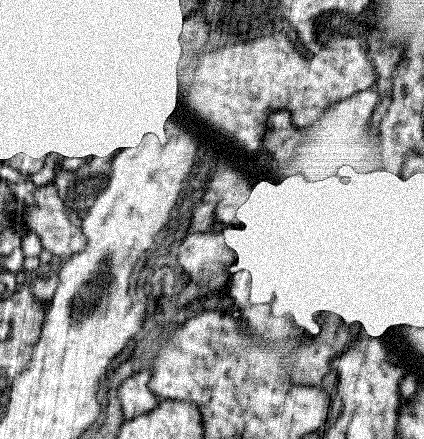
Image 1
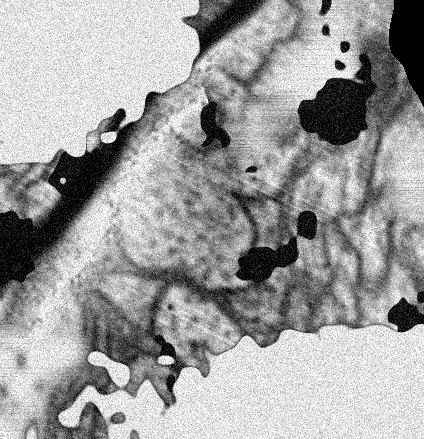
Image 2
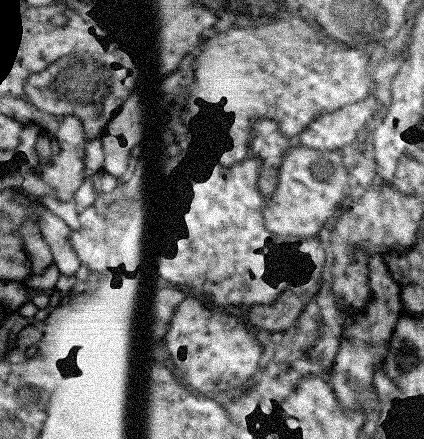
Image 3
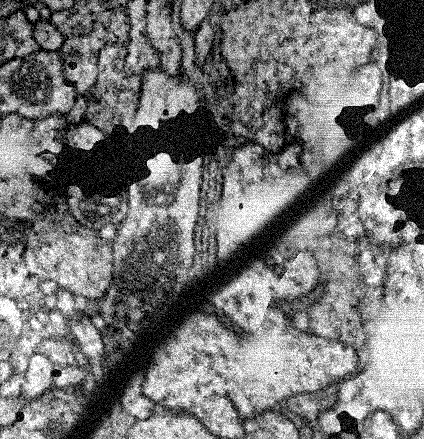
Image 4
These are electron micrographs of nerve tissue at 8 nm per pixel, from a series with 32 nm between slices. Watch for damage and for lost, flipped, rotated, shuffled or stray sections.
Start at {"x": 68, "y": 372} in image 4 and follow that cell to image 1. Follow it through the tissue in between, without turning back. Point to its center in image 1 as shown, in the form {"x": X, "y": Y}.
{"x": 1, "y": 331}

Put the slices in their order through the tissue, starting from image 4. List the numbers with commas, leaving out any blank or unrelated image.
4, 2, 1, 3

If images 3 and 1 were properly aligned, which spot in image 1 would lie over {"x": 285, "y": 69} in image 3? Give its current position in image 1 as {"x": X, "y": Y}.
{"x": 266, "y": 87}

